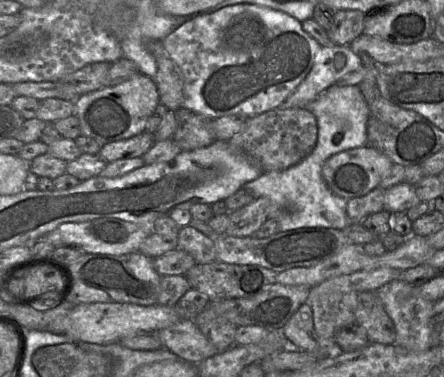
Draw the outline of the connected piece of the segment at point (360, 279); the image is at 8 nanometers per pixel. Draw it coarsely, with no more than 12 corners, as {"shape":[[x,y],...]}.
{"shape":[[392,268],[358,271],[312,287],[305,304],[317,335],[356,324],[358,294],[399,279]]}

